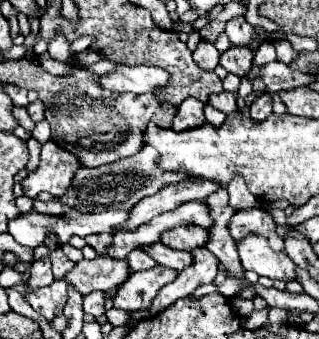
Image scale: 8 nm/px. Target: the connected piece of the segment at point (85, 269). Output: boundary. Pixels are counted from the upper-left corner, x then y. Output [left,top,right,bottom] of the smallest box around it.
[65,256,131,296]

